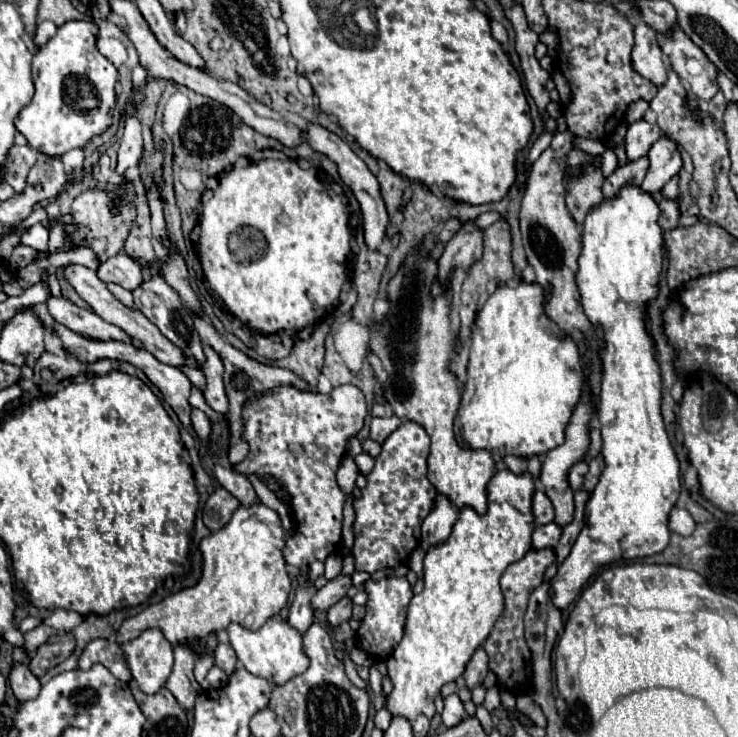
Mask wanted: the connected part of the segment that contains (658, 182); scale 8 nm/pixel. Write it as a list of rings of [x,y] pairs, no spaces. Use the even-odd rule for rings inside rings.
[[[663,135],[661,141],[657,141],[653,149],[649,149],[649,161],[651,161],[649,171],[641,183],[641,189],[647,193],[657,193],[659,189],[663,189],[663,185],[673,175],[677,175],[683,165],[677,143],[667,135]]]

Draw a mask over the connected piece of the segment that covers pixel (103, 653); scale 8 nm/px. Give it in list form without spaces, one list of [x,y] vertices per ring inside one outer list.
[[[93,639],[79,657],[79,669],[85,671],[95,663],[101,663],[103,667],[107,667],[117,679],[131,681],[131,673],[125,665],[123,651],[117,643],[111,643],[107,639]]]

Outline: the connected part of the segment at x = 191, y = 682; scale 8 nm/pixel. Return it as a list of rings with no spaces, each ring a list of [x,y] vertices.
[[[177,645],[173,647],[173,651],[175,651],[175,665],[165,687],[173,693],[173,697],[185,711],[191,711],[201,690],[193,673],[197,657],[193,649],[187,645]]]

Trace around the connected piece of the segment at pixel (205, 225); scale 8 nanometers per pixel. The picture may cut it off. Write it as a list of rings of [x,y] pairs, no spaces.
[[[275,159],[235,165],[221,177],[213,197],[203,205],[199,225],[199,259],[205,279],[229,311],[247,327],[253,327],[265,335],[301,331],[307,325],[317,323],[317,319],[321,319],[329,307],[339,301],[351,255],[349,213],[341,199],[321,183],[315,169],[301,169],[297,161]]]

